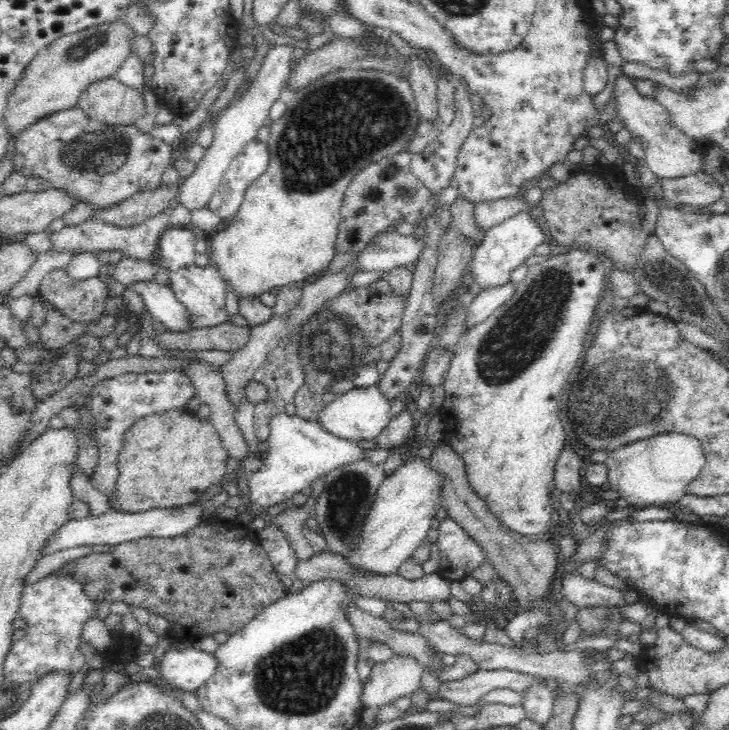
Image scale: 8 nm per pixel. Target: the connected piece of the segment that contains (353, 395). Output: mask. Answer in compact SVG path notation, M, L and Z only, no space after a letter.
M375 384L366 388L355 386L343 395L336 395L334 401L322 408L317 421L328 432L357 443L359 440L373 440L376 438L392 420L392 417L390 400L381 394L378 385Z

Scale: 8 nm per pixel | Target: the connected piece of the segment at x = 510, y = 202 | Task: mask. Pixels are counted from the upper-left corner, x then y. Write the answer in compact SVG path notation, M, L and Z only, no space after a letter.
M516 194L501 199L475 203L474 221L479 228L488 232L492 226L500 224L504 219L512 218L519 212L528 210L522 195Z

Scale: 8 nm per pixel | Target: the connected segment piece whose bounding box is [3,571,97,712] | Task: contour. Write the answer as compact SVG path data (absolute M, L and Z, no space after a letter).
M54 571L39 581L27 584L20 595L20 604L17 610L17 616L26 621L26 634L12 644L10 652L6 655L3 662L3 682L6 684L16 684L14 688L17 694L17 700L9 712L16 712L30 696L32 685L46 673L52 671L68 671L70 674L78 672L86 664L84 655L78 650L83 626L90 620L96 618L96 603L84 593L84 587L80 582L74 580L72 575L64 575Z

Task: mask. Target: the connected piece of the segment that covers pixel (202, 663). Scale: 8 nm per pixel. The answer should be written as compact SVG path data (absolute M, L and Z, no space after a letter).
M175 640L164 653L158 672L160 681L183 691L194 692L210 680L218 668L214 653L197 649L191 640Z

